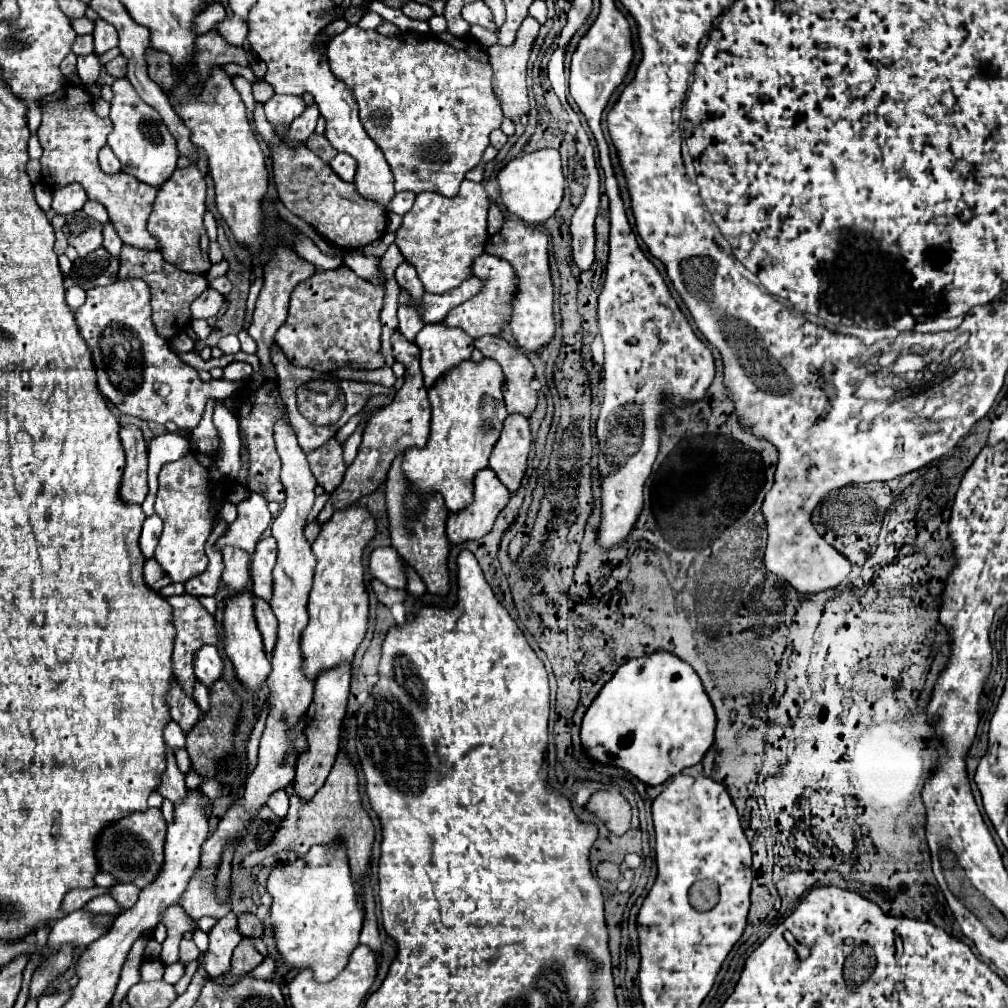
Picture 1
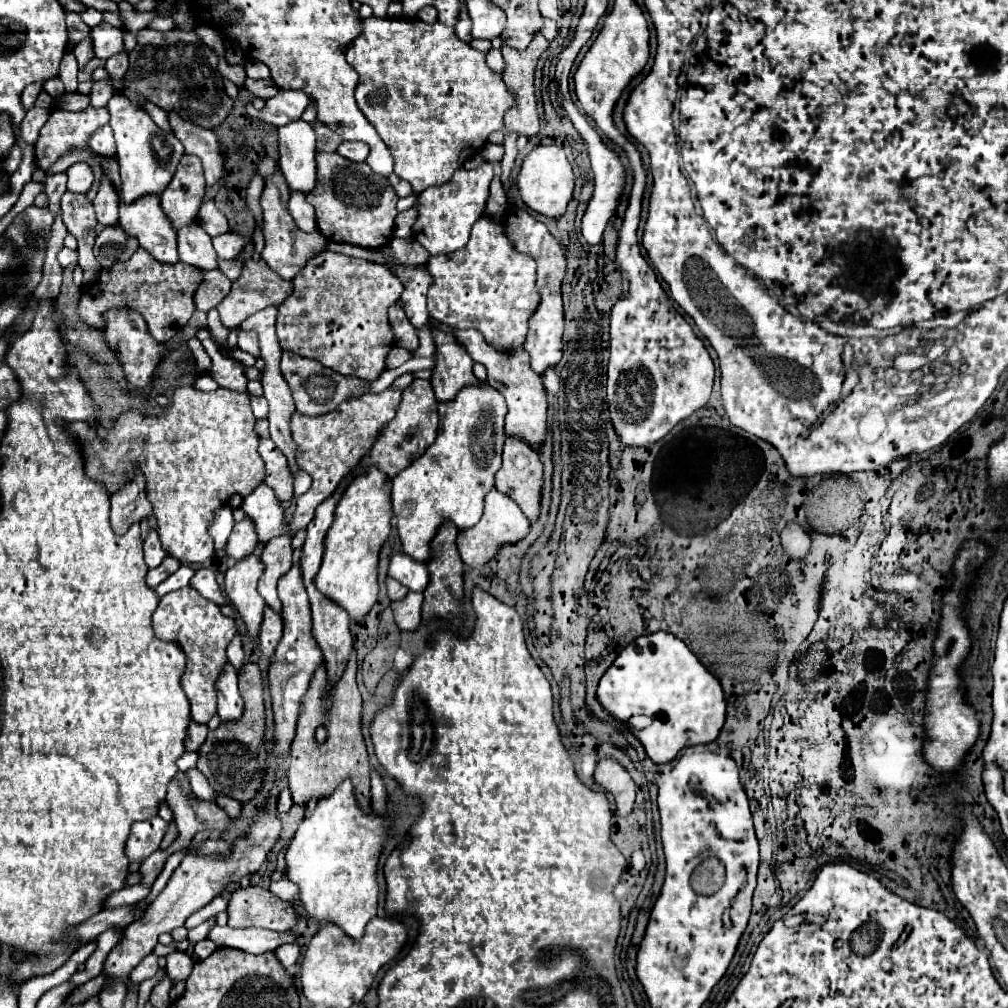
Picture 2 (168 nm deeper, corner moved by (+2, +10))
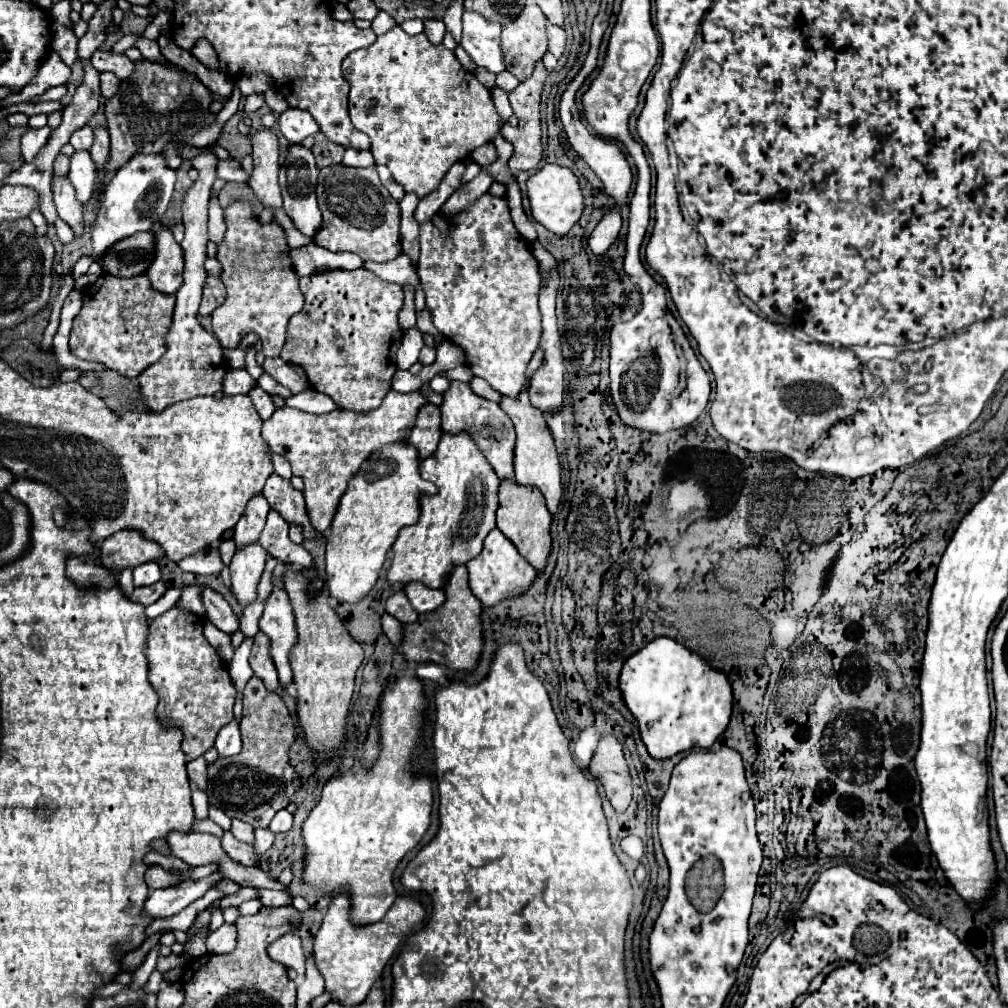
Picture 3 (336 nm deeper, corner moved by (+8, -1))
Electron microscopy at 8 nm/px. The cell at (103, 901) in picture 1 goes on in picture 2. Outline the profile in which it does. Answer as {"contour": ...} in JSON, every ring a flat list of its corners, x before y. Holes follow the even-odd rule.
{"contour":[[171,953,167,955,167,975,171,977,171,983,179,983,179,981,187,981,189,973,193,969,193,959,187,953]]}

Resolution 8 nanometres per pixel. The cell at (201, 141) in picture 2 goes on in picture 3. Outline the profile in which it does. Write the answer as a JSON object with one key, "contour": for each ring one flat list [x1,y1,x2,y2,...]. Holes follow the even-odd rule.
{"contour":[[219,160,215,172,217,172,217,178,223,178,225,182,229,182,229,180,245,182,247,180,247,174,243,172,243,168,237,160]]}

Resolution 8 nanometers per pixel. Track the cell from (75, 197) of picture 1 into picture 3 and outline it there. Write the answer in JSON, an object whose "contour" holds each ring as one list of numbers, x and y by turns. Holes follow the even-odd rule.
{"contour":[[75,152,71,158,71,168,69,168,69,180,75,186,77,200,85,204,91,196,91,184,95,180,95,166,91,164,91,154,89,152]]}

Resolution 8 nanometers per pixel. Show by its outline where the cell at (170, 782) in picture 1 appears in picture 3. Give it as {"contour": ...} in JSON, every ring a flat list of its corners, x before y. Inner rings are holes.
{"contour":[[225,832,225,834,223,834,221,846,223,846,223,850,225,850,235,862,241,862,243,866,255,866,253,846,251,846,251,844,245,844,245,842,239,842,231,832]]}

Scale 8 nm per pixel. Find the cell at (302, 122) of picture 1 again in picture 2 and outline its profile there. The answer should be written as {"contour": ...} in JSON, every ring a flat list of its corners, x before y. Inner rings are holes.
{"contour":[[301,119,279,127,279,153,279,167,287,179,289,189,301,193,313,191,317,179,313,127]]}

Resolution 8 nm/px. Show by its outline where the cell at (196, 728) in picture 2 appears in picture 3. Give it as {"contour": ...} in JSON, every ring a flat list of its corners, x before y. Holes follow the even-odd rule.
{"contour":[[203,756,193,758,193,760,187,762,187,774,189,774,189,780,191,780,197,788,205,790,205,784,207,784,207,762,205,762]]}

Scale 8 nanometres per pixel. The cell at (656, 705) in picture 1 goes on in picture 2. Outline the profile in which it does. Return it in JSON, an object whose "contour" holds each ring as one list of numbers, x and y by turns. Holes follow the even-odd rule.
{"contour":[[657,631,651,635,637,637,629,643,607,669,599,681,597,699,611,715,631,725,631,731,643,743,647,755,655,763,669,763,675,755,691,745,703,745,717,739,725,723,725,693,719,679,705,669,705,665,691,653,691,649,673,633]]}

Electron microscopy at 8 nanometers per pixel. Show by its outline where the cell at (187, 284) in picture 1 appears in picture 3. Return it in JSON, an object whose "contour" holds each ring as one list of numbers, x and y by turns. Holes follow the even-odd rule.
{"contour":[[101,274,97,282,85,288,81,294,83,308,73,320,69,338,73,356,101,362,109,370,135,378,167,352,165,338,173,322,175,296,157,292,145,274,137,274,133,278]]}

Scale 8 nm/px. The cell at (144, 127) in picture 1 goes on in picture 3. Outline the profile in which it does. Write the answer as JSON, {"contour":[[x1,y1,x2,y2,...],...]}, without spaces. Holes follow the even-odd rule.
{"contour":[[135,154,121,168,117,168,115,176,105,188,103,208,99,208,99,216,93,224,93,258,101,258,111,244,125,236,151,230,153,224,163,218,173,194,173,186,175,170,167,166,167,158,163,154]]}

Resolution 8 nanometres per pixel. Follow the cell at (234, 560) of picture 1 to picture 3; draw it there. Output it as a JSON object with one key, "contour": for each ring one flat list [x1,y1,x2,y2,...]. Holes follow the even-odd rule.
{"contour":[[255,496,255,500,251,500,251,504,247,504,245,514,239,518,235,530,233,530,233,540,237,550,245,548,247,544,255,544,259,540,259,534,265,526,265,516,269,512,269,504,267,500,263,500,263,496]]}

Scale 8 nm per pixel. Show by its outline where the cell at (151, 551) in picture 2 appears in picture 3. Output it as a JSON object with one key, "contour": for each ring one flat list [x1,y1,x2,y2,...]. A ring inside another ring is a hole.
{"contour":[[145,562,135,566,133,570,133,584,135,586,149,586,161,580,161,570,155,562]]}

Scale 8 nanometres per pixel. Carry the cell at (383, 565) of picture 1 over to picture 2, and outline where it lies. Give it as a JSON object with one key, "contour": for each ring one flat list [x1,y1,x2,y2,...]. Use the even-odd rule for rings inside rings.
{"contour":[[395,553,395,555,391,557,389,577,397,579,397,581,403,583,405,587,409,587,409,591,417,591,417,593,423,593,425,587,429,585,427,565,415,563,415,561,413,561,409,555,405,555,405,553]]}

